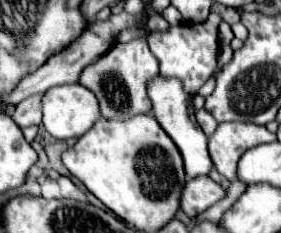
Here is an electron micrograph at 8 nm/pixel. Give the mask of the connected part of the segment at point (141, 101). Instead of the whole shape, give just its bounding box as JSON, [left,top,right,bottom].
[79,37,159,117]

